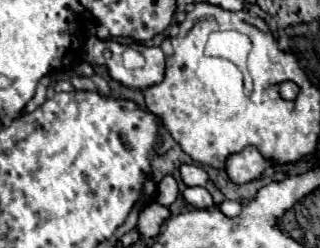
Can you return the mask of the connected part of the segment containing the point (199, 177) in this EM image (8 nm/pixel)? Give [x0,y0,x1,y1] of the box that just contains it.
[179,163,207,187]

